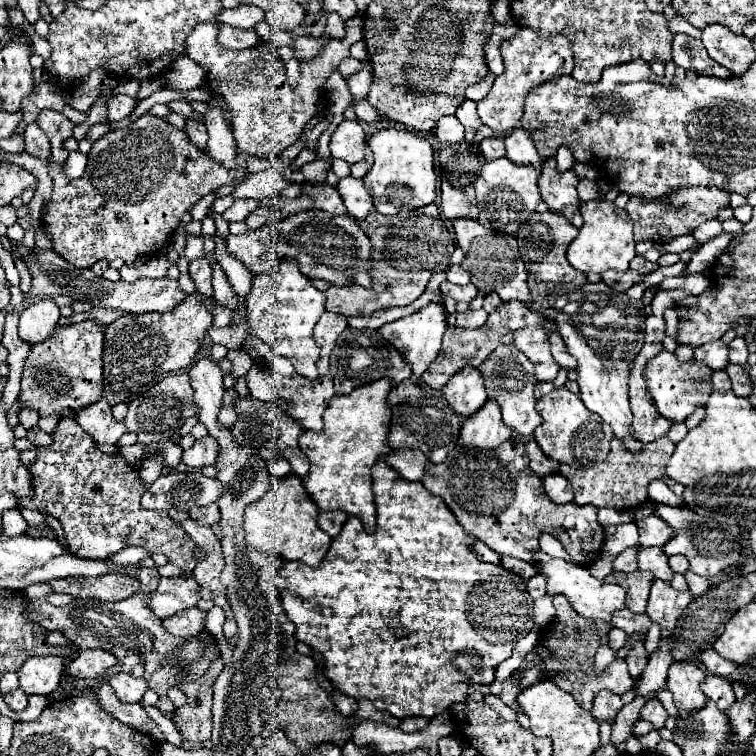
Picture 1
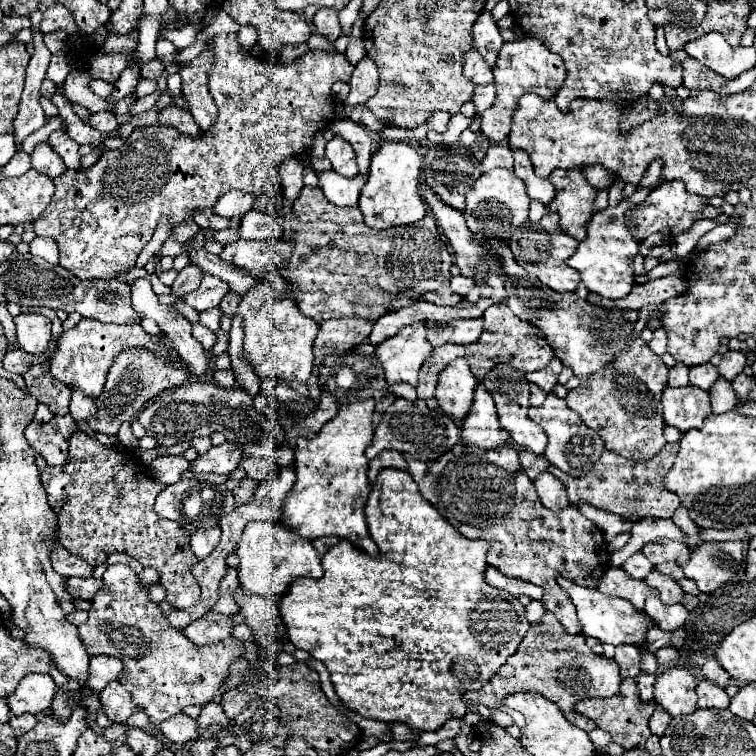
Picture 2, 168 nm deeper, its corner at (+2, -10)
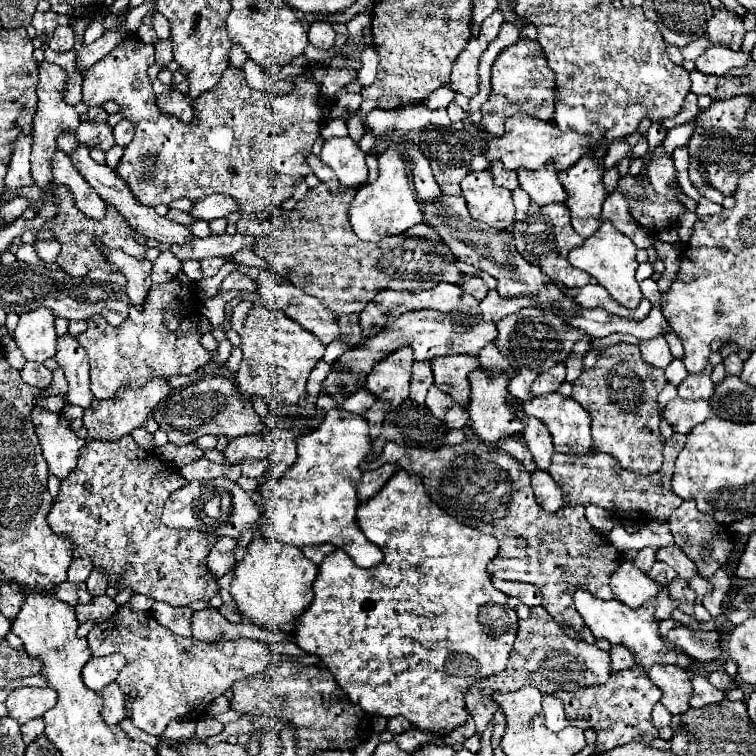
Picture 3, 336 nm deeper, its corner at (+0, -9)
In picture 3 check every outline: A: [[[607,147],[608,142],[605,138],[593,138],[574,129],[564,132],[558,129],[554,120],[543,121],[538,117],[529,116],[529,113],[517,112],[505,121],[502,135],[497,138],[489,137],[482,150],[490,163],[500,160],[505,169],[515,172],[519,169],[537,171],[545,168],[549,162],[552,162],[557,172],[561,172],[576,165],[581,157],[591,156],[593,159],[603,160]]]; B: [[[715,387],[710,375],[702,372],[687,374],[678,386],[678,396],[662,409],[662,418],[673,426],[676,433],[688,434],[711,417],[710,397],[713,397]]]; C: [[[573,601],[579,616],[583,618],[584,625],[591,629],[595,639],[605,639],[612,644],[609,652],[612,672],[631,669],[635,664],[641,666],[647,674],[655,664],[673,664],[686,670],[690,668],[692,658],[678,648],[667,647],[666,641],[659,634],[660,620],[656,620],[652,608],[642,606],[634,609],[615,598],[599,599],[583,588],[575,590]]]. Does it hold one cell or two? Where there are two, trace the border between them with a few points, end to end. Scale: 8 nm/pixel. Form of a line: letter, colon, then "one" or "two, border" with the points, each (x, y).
A: one
B: two, border (678, 396), (683, 399), (704, 398), (709, 400)
C: two, border (612, 644), (622, 643), (633, 653), (636, 663)

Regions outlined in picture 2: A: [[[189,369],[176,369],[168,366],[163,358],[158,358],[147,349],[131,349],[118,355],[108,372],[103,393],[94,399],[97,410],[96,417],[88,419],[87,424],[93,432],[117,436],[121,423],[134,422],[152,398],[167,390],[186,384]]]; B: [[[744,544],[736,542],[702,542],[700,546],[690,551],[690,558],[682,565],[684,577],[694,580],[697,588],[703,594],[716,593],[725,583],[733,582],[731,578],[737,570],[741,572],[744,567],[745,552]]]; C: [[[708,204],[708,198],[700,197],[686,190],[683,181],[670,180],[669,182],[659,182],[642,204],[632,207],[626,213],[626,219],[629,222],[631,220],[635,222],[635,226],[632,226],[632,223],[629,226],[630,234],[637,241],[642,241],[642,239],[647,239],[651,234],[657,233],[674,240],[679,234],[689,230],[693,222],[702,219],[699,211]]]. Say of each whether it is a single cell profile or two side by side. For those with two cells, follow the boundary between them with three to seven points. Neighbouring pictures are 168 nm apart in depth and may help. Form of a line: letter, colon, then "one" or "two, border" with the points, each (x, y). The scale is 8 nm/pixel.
A: one
B: one
C: one

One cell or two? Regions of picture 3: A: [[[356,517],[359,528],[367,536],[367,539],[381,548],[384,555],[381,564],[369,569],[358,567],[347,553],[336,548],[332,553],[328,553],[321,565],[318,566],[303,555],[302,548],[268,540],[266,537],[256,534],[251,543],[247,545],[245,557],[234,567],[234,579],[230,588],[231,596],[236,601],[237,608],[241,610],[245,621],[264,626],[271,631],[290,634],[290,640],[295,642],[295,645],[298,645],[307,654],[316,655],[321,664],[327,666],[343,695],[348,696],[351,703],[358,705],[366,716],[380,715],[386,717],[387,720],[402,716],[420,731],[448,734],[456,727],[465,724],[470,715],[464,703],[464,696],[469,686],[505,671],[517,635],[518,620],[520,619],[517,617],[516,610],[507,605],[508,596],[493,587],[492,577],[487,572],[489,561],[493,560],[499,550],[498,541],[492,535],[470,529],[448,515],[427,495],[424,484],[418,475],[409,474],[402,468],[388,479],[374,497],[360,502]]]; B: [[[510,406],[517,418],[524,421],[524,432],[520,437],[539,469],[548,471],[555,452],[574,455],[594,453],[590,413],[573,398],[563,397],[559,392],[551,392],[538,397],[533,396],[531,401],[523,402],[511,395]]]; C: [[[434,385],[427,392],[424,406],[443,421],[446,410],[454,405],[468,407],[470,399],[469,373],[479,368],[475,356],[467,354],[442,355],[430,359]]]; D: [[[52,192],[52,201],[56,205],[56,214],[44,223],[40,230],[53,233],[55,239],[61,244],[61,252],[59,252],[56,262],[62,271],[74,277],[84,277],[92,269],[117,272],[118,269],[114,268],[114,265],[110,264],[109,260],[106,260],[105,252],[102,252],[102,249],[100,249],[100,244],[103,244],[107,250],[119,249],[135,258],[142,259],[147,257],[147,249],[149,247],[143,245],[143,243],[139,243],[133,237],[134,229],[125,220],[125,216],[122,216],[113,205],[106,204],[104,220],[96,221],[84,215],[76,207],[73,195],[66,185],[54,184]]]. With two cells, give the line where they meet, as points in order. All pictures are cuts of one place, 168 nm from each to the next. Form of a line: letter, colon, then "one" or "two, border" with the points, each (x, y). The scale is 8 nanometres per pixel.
A: two, border (318, 566), (318, 572), (311, 585), (312, 600), (293, 621), (290, 634)
B: two, border (524, 402), (522, 410), (527, 415), (536, 417), (545, 426), (555, 451)
C: two, border (434, 383), (452, 399), (454, 404)
D: one

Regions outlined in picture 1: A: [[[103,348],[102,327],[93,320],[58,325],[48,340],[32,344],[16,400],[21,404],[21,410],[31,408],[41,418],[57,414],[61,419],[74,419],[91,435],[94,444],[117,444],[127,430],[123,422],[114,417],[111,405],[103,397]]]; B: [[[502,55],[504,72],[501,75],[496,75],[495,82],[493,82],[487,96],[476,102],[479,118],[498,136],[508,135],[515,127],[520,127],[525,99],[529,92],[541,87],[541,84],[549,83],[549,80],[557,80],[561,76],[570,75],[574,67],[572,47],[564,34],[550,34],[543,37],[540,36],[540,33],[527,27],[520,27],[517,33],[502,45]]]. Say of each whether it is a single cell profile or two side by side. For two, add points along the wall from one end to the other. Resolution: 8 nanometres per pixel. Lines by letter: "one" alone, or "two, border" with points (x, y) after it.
A: two, border (102, 397), (95, 403), (83, 407), (74, 416), (74, 419)
B: one

